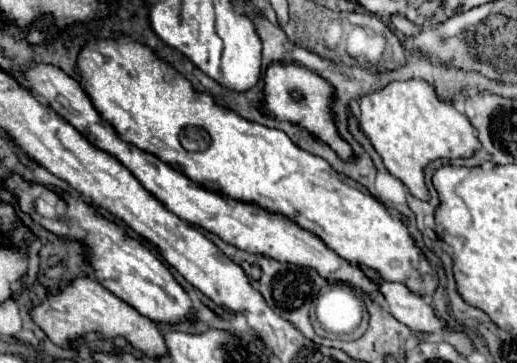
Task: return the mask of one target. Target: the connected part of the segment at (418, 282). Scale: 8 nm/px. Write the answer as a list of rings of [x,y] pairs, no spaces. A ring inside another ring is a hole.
[[[108,38],[88,42],[78,56],[78,70],[86,80],[86,92],[94,100],[94,106],[98,108],[98,112],[102,112],[102,118],[114,126],[114,130],[122,136],[122,140],[142,148],[144,152],[158,156],[160,160],[166,160],[166,164],[178,168],[178,172],[190,176],[190,180],[202,184],[204,188],[222,192],[234,200],[254,202],[270,212],[280,212],[288,216],[302,228],[322,238],[326,246],[332,248],[336,254],[340,254],[352,264],[376,270],[384,280],[400,282],[410,292],[422,296],[432,296],[436,292],[438,286],[436,268],[426,260],[422,250],[416,246],[412,234],[408,232],[406,216],[384,206],[356,180],[332,170],[332,166],[324,158],[298,148],[282,130],[248,122],[238,114],[218,106],[212,100],[212,96],[194,92],[190,82],[184,76],[176,74],[166,62],[156,58],[150,48],[130,38]],[[168,76],[174,76],[176,80],[166,82]],[[186,126],[206,128],[212,138],[210,148],[204,152],[186,152],[178,140],[180,130]]]

